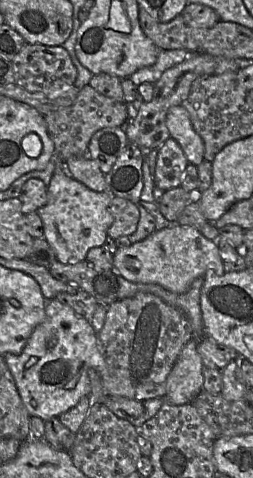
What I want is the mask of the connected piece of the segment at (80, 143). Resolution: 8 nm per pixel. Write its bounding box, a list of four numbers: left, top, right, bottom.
[44,85,130,162]

